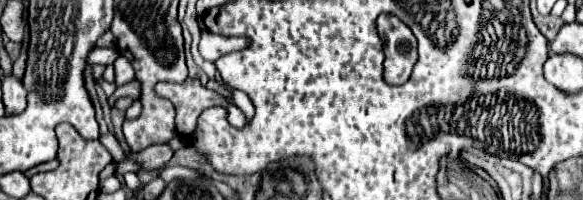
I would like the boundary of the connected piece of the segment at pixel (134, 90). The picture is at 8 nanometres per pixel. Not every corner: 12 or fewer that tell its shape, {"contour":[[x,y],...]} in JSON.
{"contour":[[133,80],[117,87],[108,98],[111,107],[123,96],[139,99],[141,84]]}

